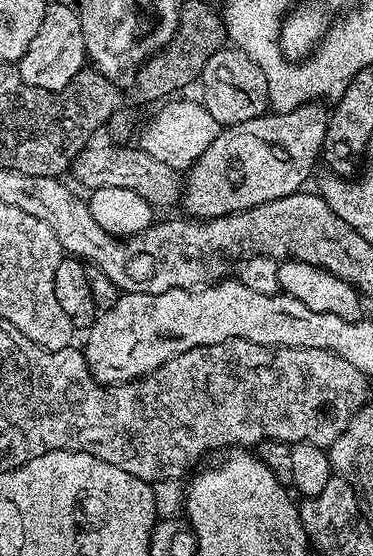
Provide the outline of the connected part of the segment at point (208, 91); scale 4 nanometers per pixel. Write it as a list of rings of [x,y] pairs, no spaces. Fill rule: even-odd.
[[[236,47],[221,49],[215,55],[211,55],[211,59],[207,59],[207,67],[203,67],[199,78],[200,85],[200,100],[211,119],[215,119],[222,127],[255,119],[270,108],[267,75],[263,75],[260,67],[242,49]]]

